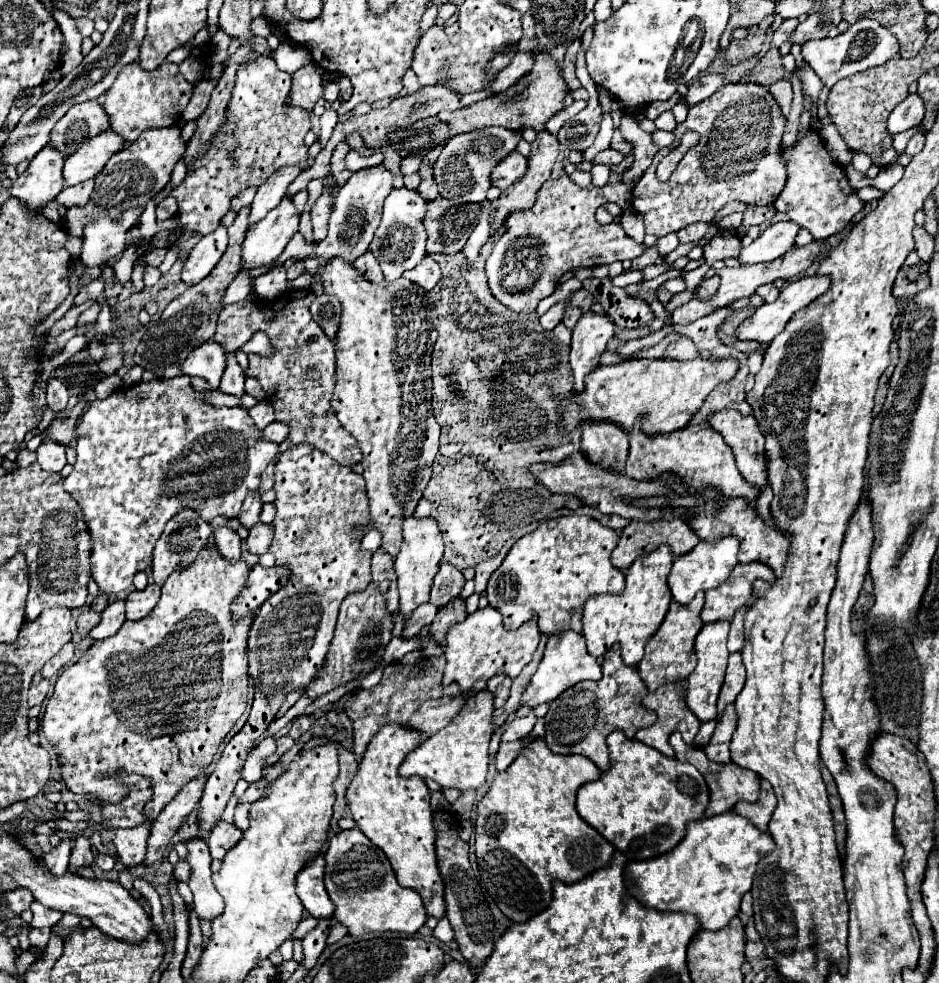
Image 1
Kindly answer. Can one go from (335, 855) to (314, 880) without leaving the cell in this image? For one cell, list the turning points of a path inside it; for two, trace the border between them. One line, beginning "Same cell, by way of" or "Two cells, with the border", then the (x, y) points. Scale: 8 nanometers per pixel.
Two cells, with the border (322, 854), (325, 859), (325, 888), (328, 892), (328, 895), (330, 896), (330, 899), (334, 902), (334, 905), (336, 906), (333, 920)

